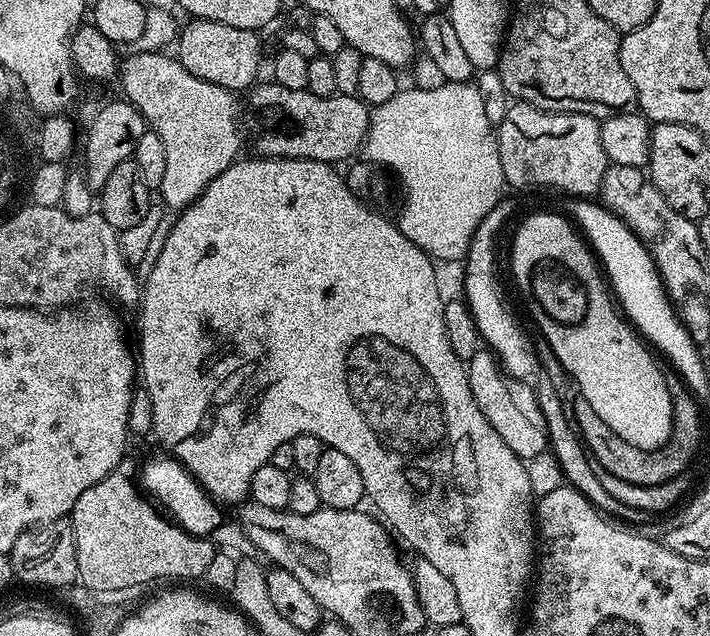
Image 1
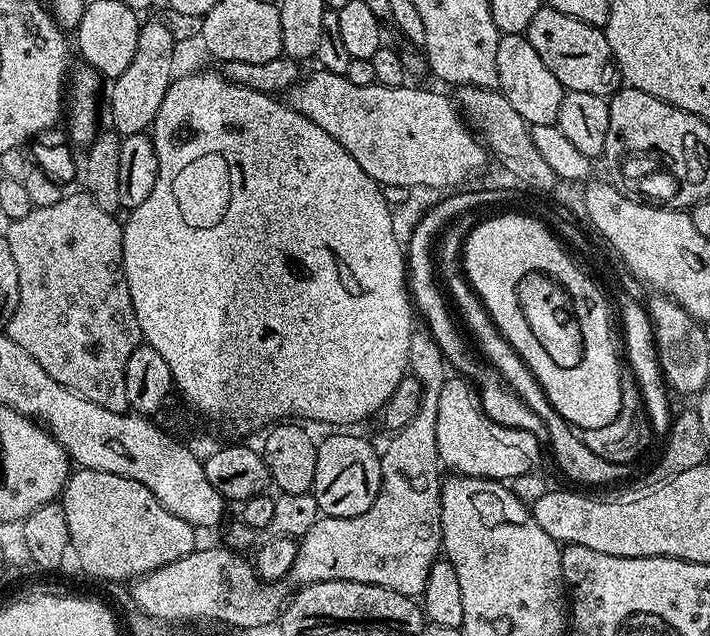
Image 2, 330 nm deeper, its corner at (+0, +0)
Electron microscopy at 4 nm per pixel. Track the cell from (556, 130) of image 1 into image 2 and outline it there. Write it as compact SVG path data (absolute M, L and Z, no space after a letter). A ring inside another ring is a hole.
M501 35L498 42L498 82L500 87L498 91L522 114L522 118L528 125L534 124L555 124L558 118L558 106L562 106L562 98L565 89L550 74L546 67L546 62L542 62L538 50L530 46L527 35L518 36Z

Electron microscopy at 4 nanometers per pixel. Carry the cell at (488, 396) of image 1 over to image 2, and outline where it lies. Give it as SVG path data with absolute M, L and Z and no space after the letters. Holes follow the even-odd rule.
M459 374L449 375L438 398L436 445L441 465L449 473L501 482L510 482L518 478L518 474L533 471L542 452L542 445L534 434L510 426L498 426L498 422L491 420L486 410L482 410L479 391Z

